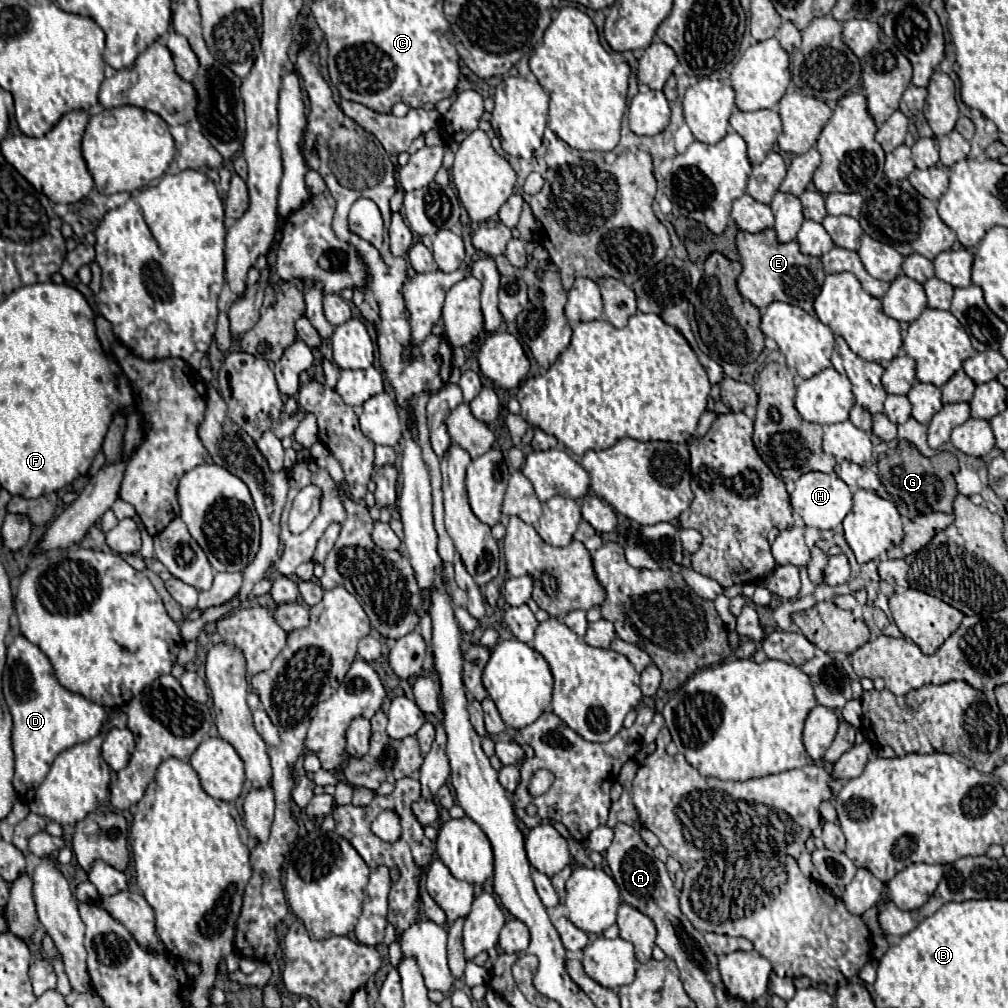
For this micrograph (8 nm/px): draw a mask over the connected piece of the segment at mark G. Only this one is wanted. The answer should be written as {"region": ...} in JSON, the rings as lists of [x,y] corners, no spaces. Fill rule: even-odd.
{"region":[[[898,441],[898,447],[886,455],[886,459],[878,461],[878,475],[896,503],[898,511],[904,517],[918,517],[920,513],[944,511],[952,513],[956,491],[954,475],[958,471],[958,459],[952,453],[938,453],[932,459],[924,457],[912,443]]]}

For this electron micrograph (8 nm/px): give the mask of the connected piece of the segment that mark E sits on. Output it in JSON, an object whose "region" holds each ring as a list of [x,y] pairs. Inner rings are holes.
{"region":[[[764,229],[760,233],[740,231],[736,235],[736,245],[740,251],[740,261],[744,265],[738,277],[738,291],[758,309],[766,309],[774,301],[784,301],[814,313],[812,303],[818,297],[824,283],[824,269],[820,257],[802,255],[796,241],[778,243],[774,229]]]}

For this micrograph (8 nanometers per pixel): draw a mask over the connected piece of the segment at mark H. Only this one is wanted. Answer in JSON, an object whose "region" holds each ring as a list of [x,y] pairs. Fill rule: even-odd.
{"region":[[[806,473],[796,481],[796,489],[790,495],[792,509],[802,517],[806,527],[816,527],[816,529],[834,529],[836,525],[842,523],[842,519],[848,515],[852,509],[852,491],[848,485],[836,475],[836,473]]]}

